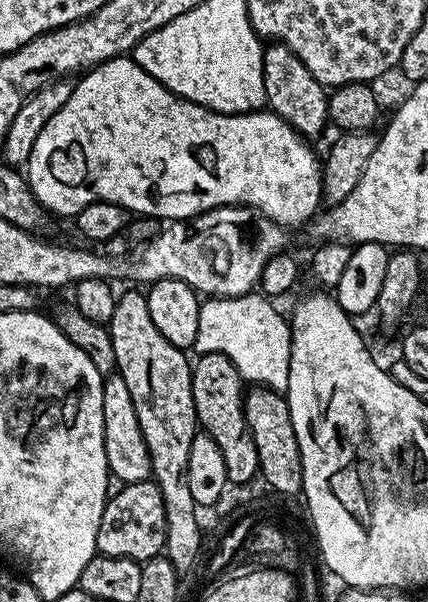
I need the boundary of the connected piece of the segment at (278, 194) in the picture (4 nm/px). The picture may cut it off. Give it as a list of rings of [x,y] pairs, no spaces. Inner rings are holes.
[[[129,55],[114,56],[110,60],[104,60],[95,64],[75,83],[72,94],[52,118],[48,118],[48,126],[40,130],[40,138],[36,138],[36,146],[32,146],[30,159],[24,165],[24,175],[30,185],[30,193],[38,199],[47,213],[55,212],[58,216],[77,217],[84,206],[88,206],[97,200],[119,204],[126,209],[127,213],[139,216],[154,216],[163,222],[177,222],[179,220],[190,220],[199,216],[202,212],[211,212],[213,208],[229,208],[231,206],[245,206],[254,209],[256,212],[268,214],[270,221],[279,224],[281,228],[293,230],[298,228],[306,219],[309,221],[310,200],[316,202],[322,200],[322,169],[320,160],[314,157],[314,152],[309,148],[307,141],[288,123],[276,113],[269,110],[256,112],[214,112],[199,104],[193,104],[191,100],[182,100],[175,92],[170,92],[156,78],[152,78],[143,70],[138,63]]]

